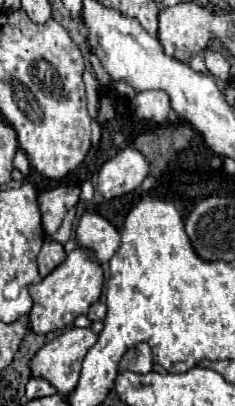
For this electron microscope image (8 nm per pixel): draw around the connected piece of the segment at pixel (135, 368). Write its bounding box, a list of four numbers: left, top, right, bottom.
[120,344,154,374]

